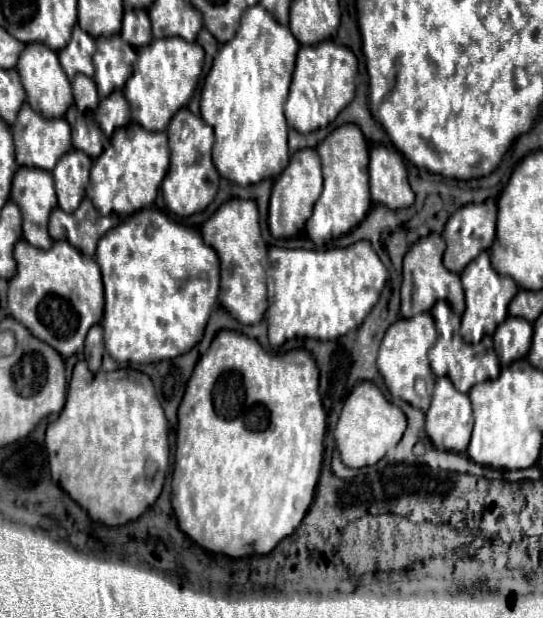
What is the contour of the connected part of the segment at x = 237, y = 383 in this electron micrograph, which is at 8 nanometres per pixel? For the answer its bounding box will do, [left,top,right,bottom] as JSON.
[171,330,326,558]

